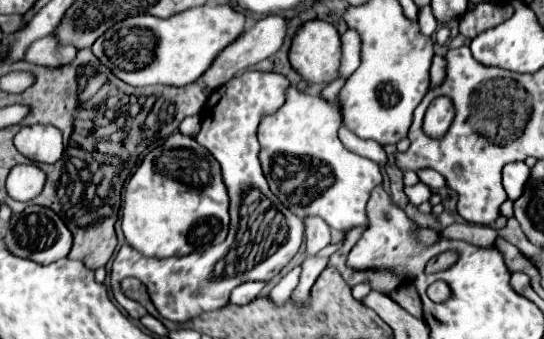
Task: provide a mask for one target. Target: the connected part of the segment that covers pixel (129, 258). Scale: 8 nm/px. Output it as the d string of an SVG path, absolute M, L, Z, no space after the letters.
M246 71L210 93L208 101L214 103L206 105L200 113L202 127L194 139L220 163L222 181L230 197L228 237L216 247L168 259L150 259L130 245L122 245L112 263L112 295L130 317L140 319L146 311L120 291L120 283L126 277L136 277L146 285L154 307L164 319L186 323L202 313L222 309L234 287L246 281L274 279L298 253L304 241L304 221L284 209L280 199L270 191L260 169L260 143L256 137L262 117L276 113L284 105L288 87L290 81L280 73Z

